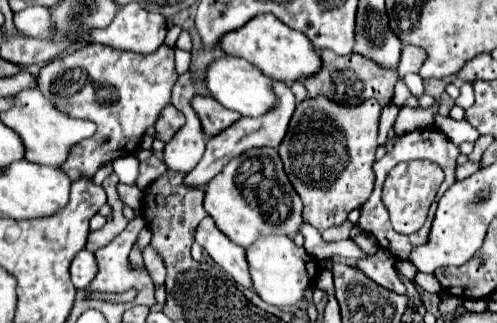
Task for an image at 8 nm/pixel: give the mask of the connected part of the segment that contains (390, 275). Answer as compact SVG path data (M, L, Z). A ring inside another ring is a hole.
M379 250L373 258L359 260L357 268L365 276L369 276L373 282L377 282L379 286L383 286L391 292L397 292L397 294L405 294L405 286L399 280L399 274L395 270L395 258L389 252Z

